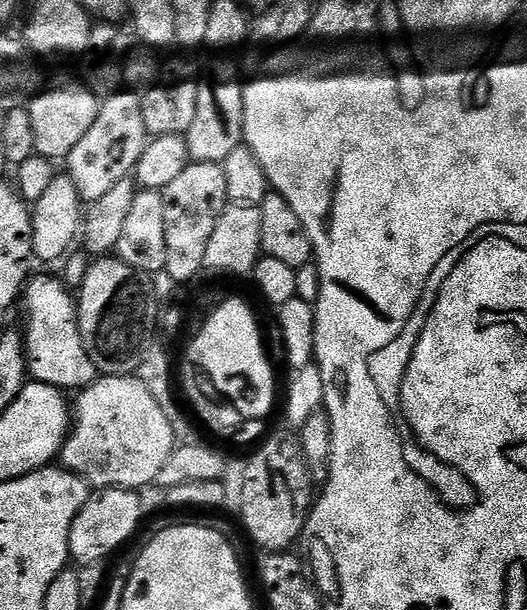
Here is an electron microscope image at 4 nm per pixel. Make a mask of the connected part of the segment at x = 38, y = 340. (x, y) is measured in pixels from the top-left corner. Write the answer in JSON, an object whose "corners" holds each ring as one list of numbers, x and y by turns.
{"corners":[[35,276,27,281,22,292,24,316,28,319,28,328,23,329,28,375,37,384,49,384,61,390,83,390,96,381,98,373,82,342,77,301,63,279]]}

